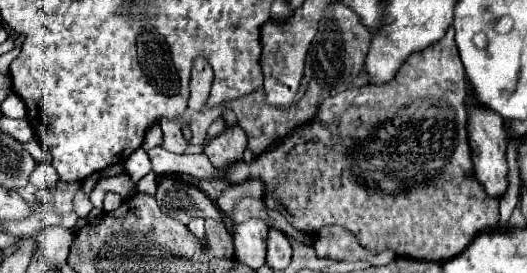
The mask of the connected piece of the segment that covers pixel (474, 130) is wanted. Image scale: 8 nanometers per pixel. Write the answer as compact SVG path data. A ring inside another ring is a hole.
M471 94L467 98L467 108L469 108L469 124L467 124L467 132L469 132L469 146L471 146L471 160L473 160L473 172L475 178L479 180L479 184L483 186L483 190L491 196L491 198L503 198L509 182L507 182L507 144L509 144L509 136L503 128L503 118L499 114L495 114L493 110L483 110L481 106L473 106L471 102Z

